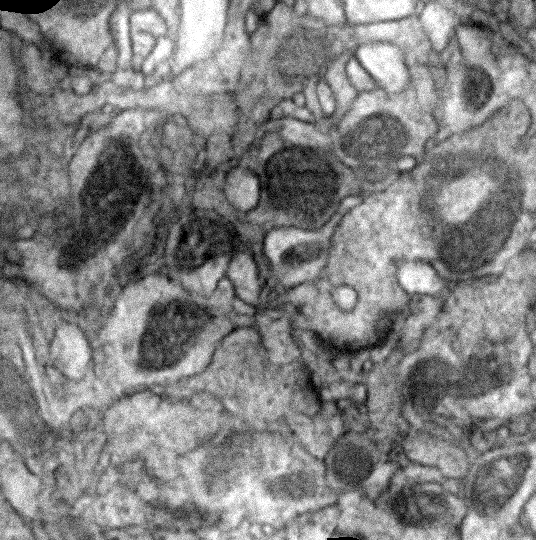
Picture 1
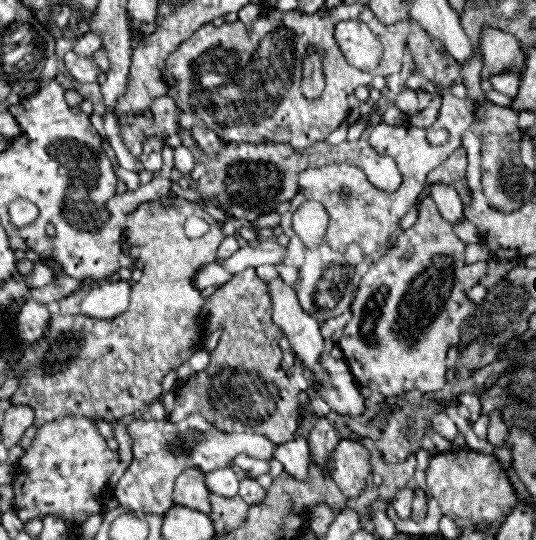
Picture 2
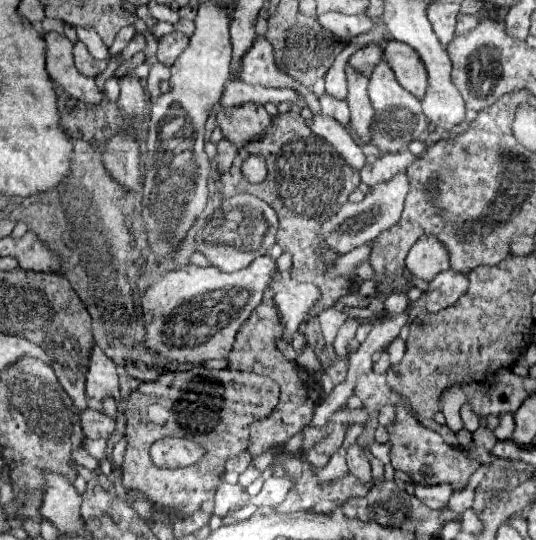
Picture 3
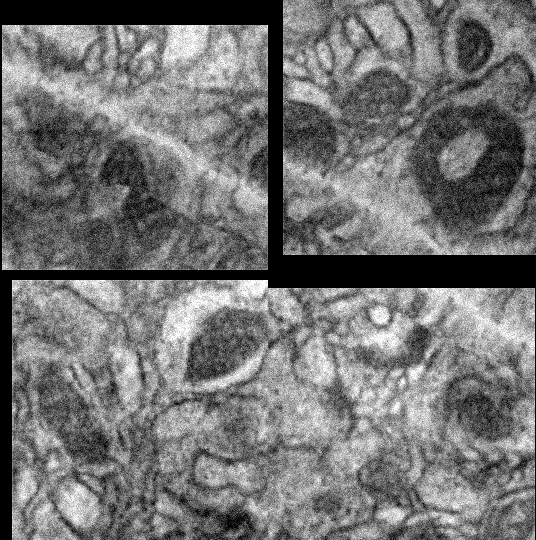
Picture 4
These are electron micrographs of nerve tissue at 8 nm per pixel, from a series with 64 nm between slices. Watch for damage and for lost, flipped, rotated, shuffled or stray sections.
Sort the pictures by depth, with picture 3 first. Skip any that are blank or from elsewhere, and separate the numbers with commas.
3, 4, 1, 2

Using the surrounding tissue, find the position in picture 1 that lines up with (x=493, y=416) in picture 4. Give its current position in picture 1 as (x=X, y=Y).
(x=480, y=372)

